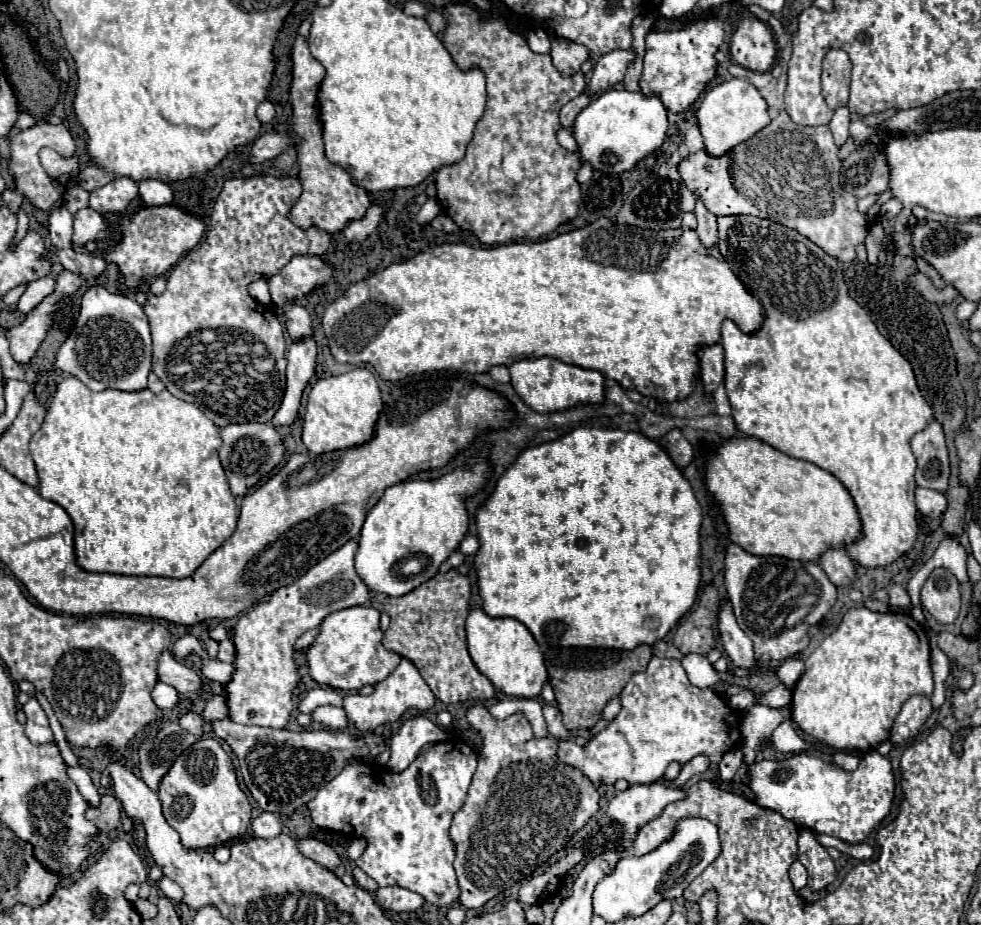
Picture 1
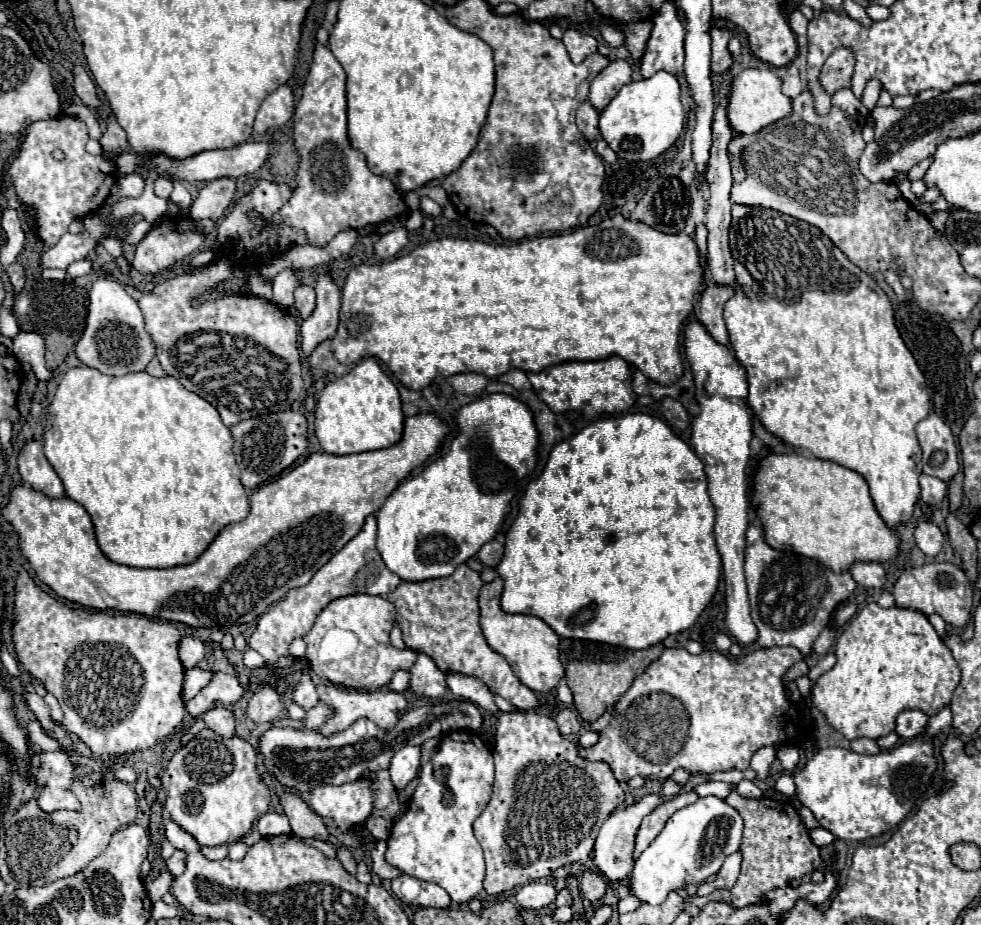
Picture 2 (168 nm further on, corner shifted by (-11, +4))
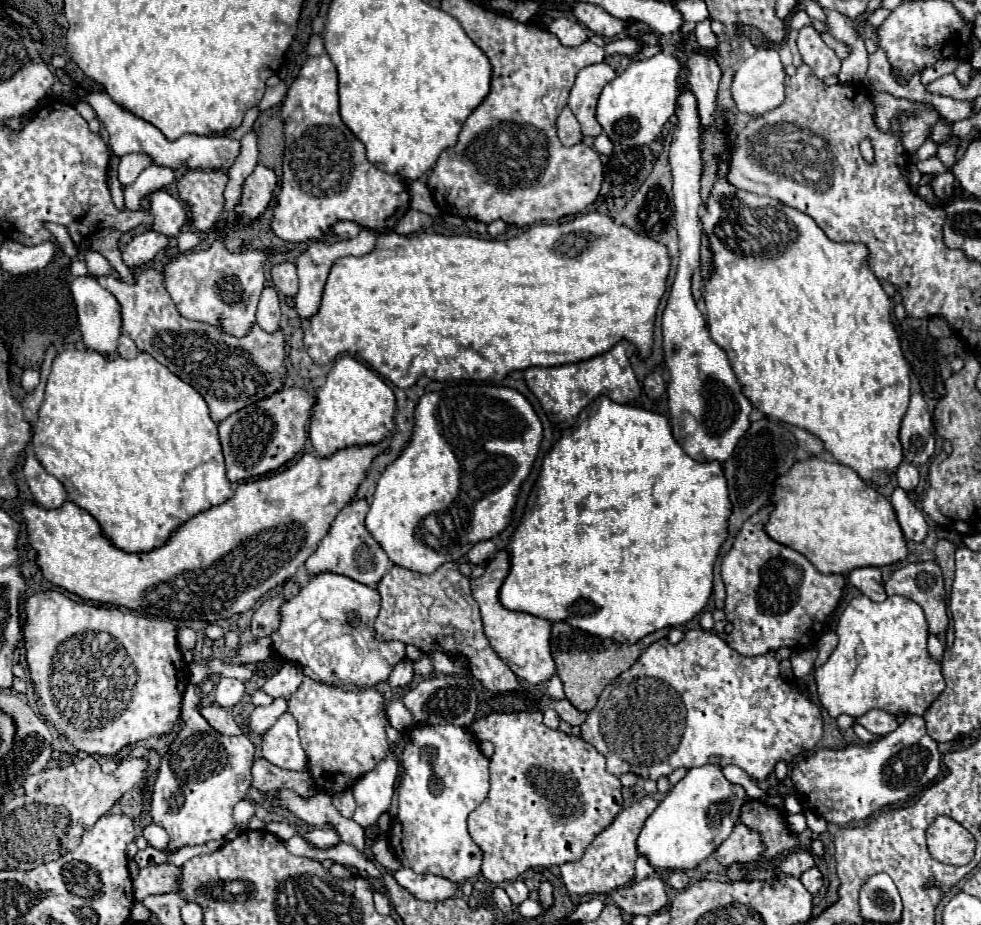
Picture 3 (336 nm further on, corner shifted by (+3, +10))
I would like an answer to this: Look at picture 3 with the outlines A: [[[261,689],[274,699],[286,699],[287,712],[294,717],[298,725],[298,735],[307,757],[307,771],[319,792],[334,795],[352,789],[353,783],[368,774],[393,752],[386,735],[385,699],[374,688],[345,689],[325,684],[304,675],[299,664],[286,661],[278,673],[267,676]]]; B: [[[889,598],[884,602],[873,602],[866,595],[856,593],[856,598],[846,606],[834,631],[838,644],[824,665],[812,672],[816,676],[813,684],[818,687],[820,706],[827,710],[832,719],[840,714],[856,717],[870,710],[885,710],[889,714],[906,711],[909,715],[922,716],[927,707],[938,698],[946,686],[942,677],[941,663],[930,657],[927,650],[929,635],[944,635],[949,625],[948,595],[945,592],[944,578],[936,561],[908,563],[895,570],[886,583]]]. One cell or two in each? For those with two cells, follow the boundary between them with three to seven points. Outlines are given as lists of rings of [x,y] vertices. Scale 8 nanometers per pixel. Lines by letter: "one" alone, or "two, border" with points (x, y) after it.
A: two, border (305, 675), (297, 688), (286, 700)
B: two, border (889, 596), (897, 594), (911, 599), (923, 612), (929, 634)

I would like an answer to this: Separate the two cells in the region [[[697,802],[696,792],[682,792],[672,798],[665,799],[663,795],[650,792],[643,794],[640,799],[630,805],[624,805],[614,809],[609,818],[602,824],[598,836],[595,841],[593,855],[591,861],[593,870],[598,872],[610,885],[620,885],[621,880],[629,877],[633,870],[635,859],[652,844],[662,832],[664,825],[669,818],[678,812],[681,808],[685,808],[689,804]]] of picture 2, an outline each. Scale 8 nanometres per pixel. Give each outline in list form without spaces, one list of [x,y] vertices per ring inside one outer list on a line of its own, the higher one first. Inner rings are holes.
[[[682,792],[682,794],[679,793],[672,798],[665,799],[662,806],[651,812],[651,815],[646,816],[636,833],[634,858],[637,859],[652,844],[652,841],[662,832],[664,825],[675,812],[696,802],[696,792]]]
[[[650,792],[643,794],[640,799],[630,805],[624,805],[614,809],[609,818],[602,824],[598,836],[595,841],[593,855],[591,861],[593,863],[593,870],[598,872],[610,885],[620,885],[621,880],[629,877],[635,864],[634,848],[636,833],[640,828],[640,824],[644,821],[646,816],[651,815],[651,812],[656,811],[656,808],[664,804],[665,797],[661,794]]]

